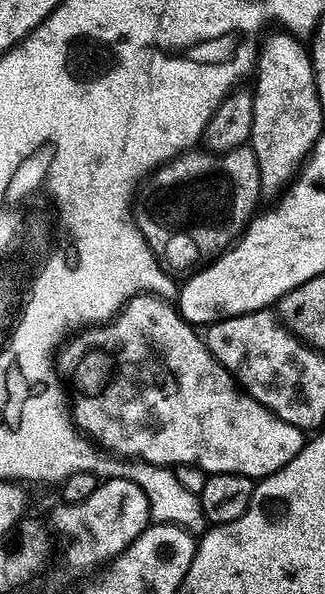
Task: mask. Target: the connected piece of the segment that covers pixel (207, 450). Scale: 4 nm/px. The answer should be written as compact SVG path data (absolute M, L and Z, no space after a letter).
M150 294L134 296L103 330L103 345L89 349L75 368L75 392L79 397L74 397L73 410L91 410L93 406L93 410L105 412L103 416L111 422L110 447L122 457L140 458L143 444L155 444L171 452L165 466L195 464L207 474L232 472L262 478L281 471L303 449L304 429L277 418L243 391L207 349L206 339L200 333L198 336L198 331L180 316L178 307L166 299Z

